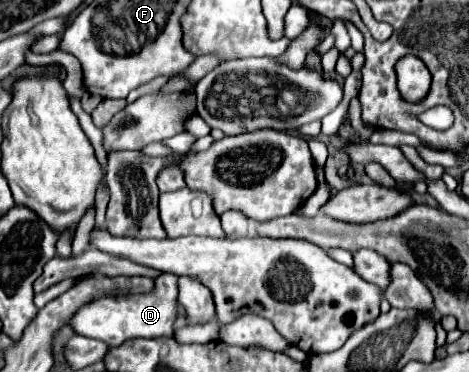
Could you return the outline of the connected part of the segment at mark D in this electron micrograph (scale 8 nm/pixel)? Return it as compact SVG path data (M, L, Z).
M162 273L154 289L150 293L140 295L114 295L114 297L100 297L94 303L84 305L74 317L72 327L78 335L100 339L108 347L120 347L130 339L156 339L156 337L174 337L174 323L178 319L178 289L176 289L178 277L172 277L170 273Z

